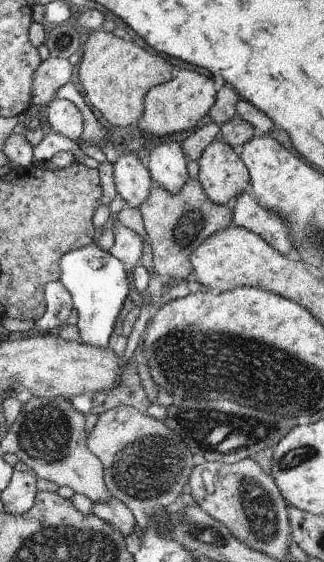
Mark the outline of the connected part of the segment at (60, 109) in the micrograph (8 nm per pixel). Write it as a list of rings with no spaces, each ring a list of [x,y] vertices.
[[[66,99],[50,101],[46,117],[52,127],[52,133],[60,133],[72,141],[80,139],[80,135],[84,131],[84,117],[70,101],[66,101]]]

